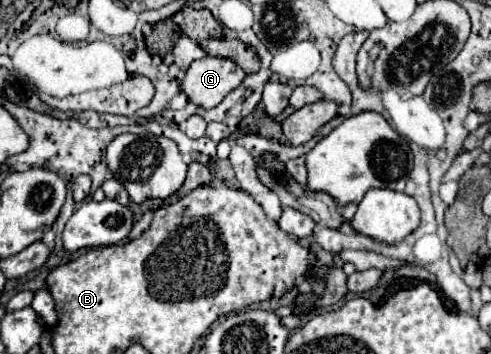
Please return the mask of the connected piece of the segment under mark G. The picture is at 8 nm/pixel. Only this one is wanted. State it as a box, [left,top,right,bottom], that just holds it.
[180,57,246,109]

